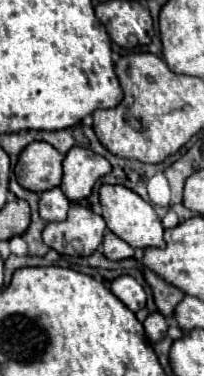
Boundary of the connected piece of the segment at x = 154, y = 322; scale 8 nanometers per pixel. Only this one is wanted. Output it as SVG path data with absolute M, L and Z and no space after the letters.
M159 311L151 313L151 315L143 321L143 327L145 327L145 333L147 333L149 343L157 343L157 341L161 341L161 339L165 337L165 333L167 333L165 317L163 317Z

